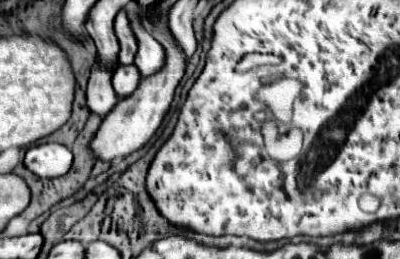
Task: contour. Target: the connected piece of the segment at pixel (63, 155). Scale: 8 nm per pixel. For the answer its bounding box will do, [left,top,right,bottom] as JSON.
[24,143,72,177]

